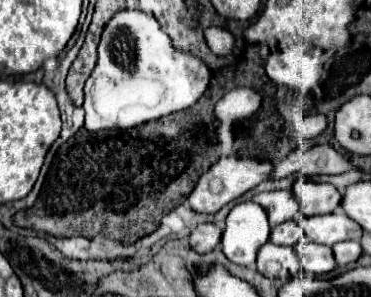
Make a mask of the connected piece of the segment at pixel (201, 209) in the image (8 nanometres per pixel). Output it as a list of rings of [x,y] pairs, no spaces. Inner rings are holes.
[[[222,157],[218,163],[214,163],[210,167],[210,171],[206,171],[198,185],[194,187],[194,191],[188,195],[188,203],[196,213],[216,213],[220,211],[226,203],[238,199],[240,195],[244,195],[246,191],[254,189],[256,185],[260,185],[262,181],[266,181],[266,173],[270,173],[272,163],[260,163],[254,159],[236,159],[236,157]]]

